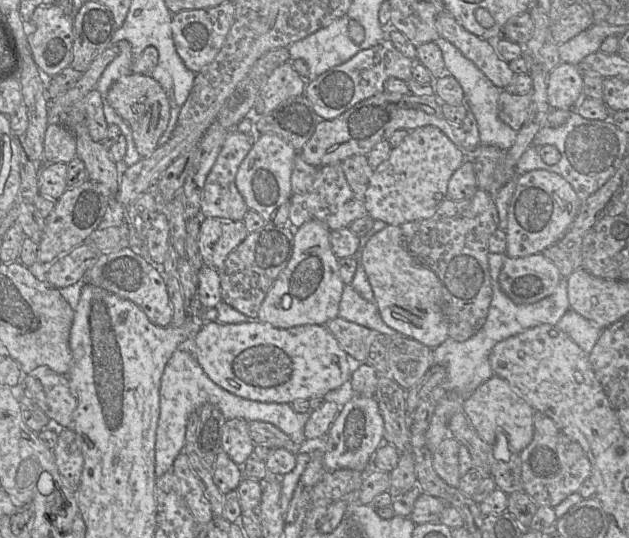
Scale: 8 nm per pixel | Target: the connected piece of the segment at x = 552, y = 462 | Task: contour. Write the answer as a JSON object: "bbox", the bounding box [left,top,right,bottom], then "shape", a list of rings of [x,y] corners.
{"bbox":[520,411,591,508],"shape":[[[535,411],[533,425],[533,439],[520,453],[522,489],[538,507],[554,508],[568,496],[578,492],[582,483],[591,476],[591,465],[581,446],[567,437],[548,416]]]}

